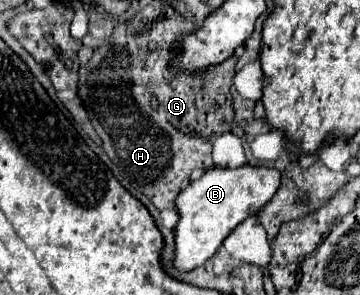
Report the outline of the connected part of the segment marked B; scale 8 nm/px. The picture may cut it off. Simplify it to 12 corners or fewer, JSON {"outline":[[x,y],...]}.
{"outline":[[209,168],[175,200],[179,272],[205,264],[281,174]]}

